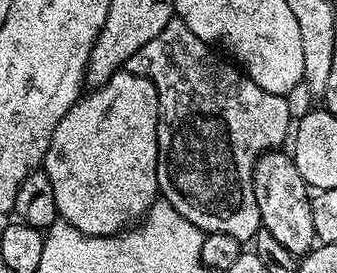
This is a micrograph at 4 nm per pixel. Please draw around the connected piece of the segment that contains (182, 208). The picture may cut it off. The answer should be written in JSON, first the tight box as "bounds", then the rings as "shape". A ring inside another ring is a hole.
{"bounds":[124,16,291,244],"shape":[[[175,16],[165,25],[163,32],[159,32],[159,36],[155,36],[155,40],[147,40],[147,44],[143,44],[143,48],[139,48],[139,52],[135,52],[135,56],[131,56],[125,61],[124,69],[149,80],[155,86],[157,93],[157,189],[160,197],[167,204],[171,204],[171,208],[175,208],[175,212],[179,212],[179,216],[183,216],[183,220],[191,220],[191,224],[195,224],[206,234],[235,236],[237,242],[248,244],[256,239],[257,234],[263,228],[259,216],[259,204],[255,204],[253,169],[262,154],[284,147],[284,142],[286,145],[291,134],[290,99],[284,94],[263,92],[263,88],[259,88],[259,84],[255,84],[255,80],[251,80],[248,74],[238,69],[232,61],[224,62],[217,54],[220,53],[214,47],[199,40],[195,36],[195,32],[191,32],[191,28],[187,28],[187,24],[183,24],[183,20]],[[197,126],[209,134],[197,134]]]}

